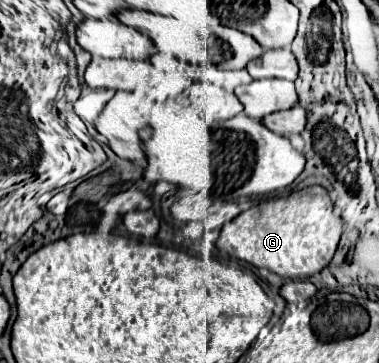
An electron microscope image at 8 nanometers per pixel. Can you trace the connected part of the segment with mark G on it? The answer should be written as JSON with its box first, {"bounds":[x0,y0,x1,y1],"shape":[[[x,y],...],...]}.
{"bounds":[216,187,342,279],"shape":[[[306,187],[286,197],[268,199],[242,211],[220,229],[216,247],[254,267],[264,267],[286,279],[304,279],[320,273],[338,247],[342,219],[334,215],[332,201],[324,187]]]}

